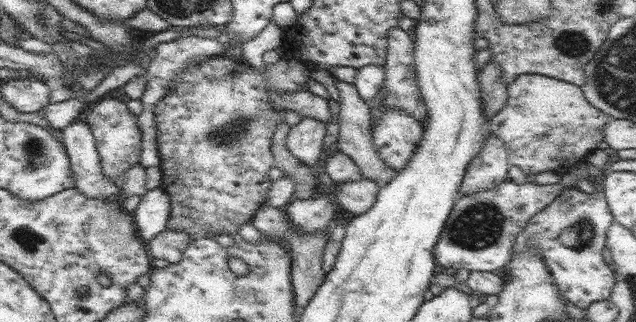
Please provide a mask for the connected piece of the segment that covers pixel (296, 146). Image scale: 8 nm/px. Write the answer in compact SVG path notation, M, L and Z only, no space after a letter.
M303 116L297 125L291 126L287 134L287 149L310 168L316 168L323 158L323 138L325 137L325 124L313 116Z

